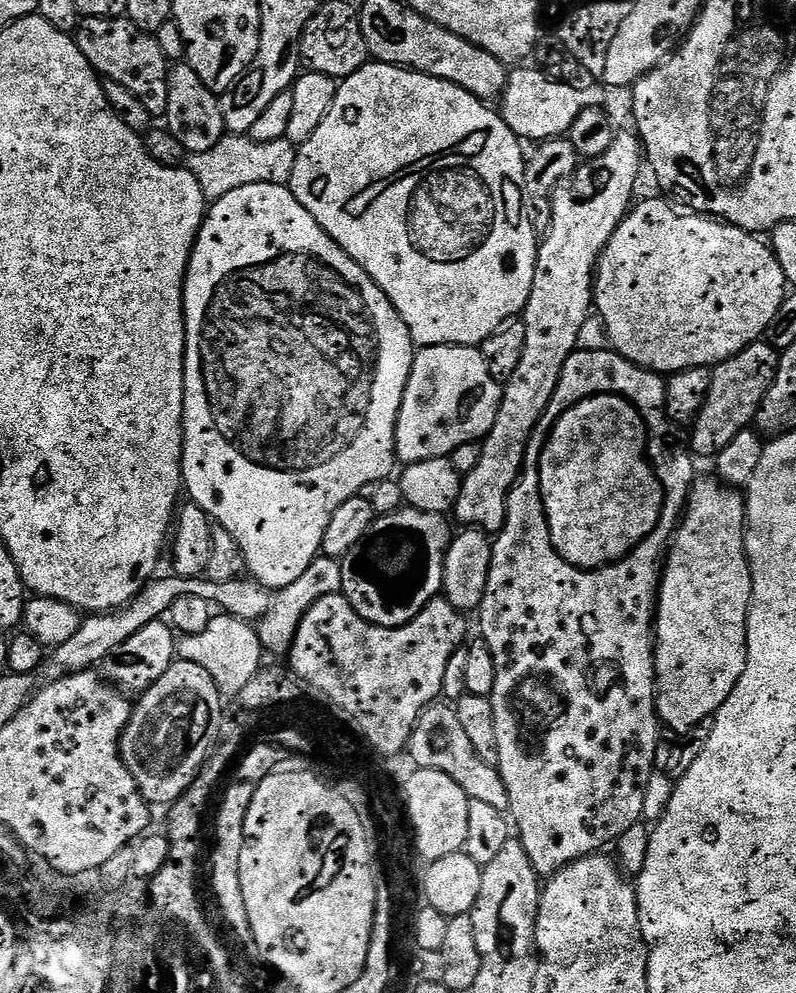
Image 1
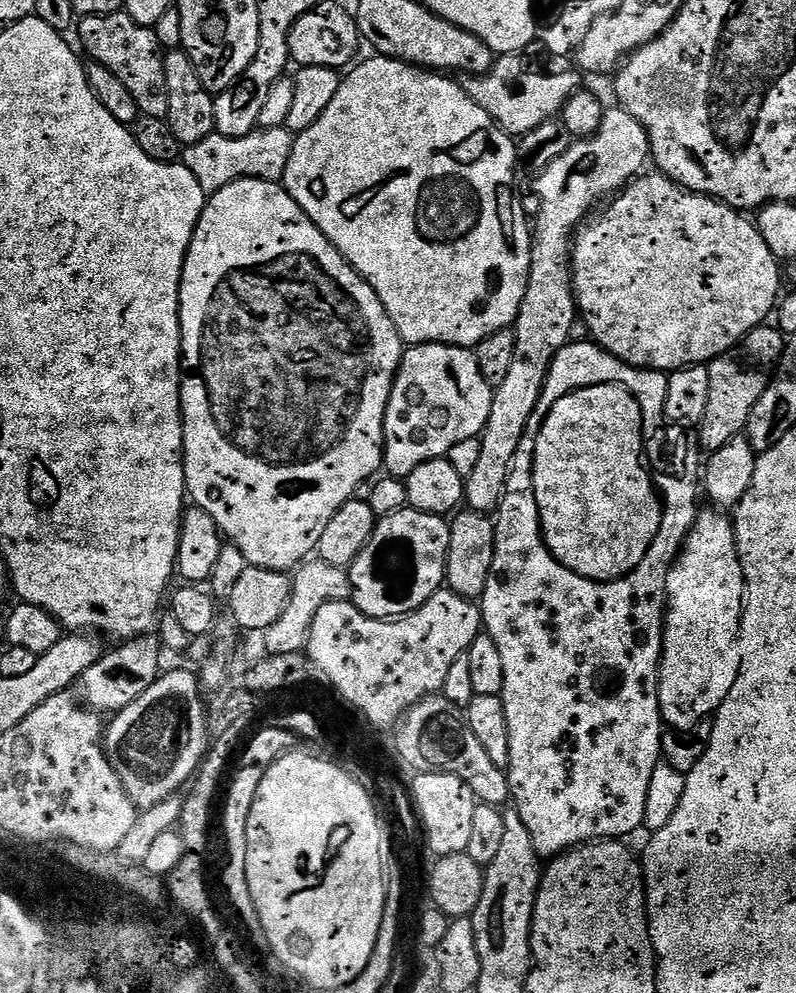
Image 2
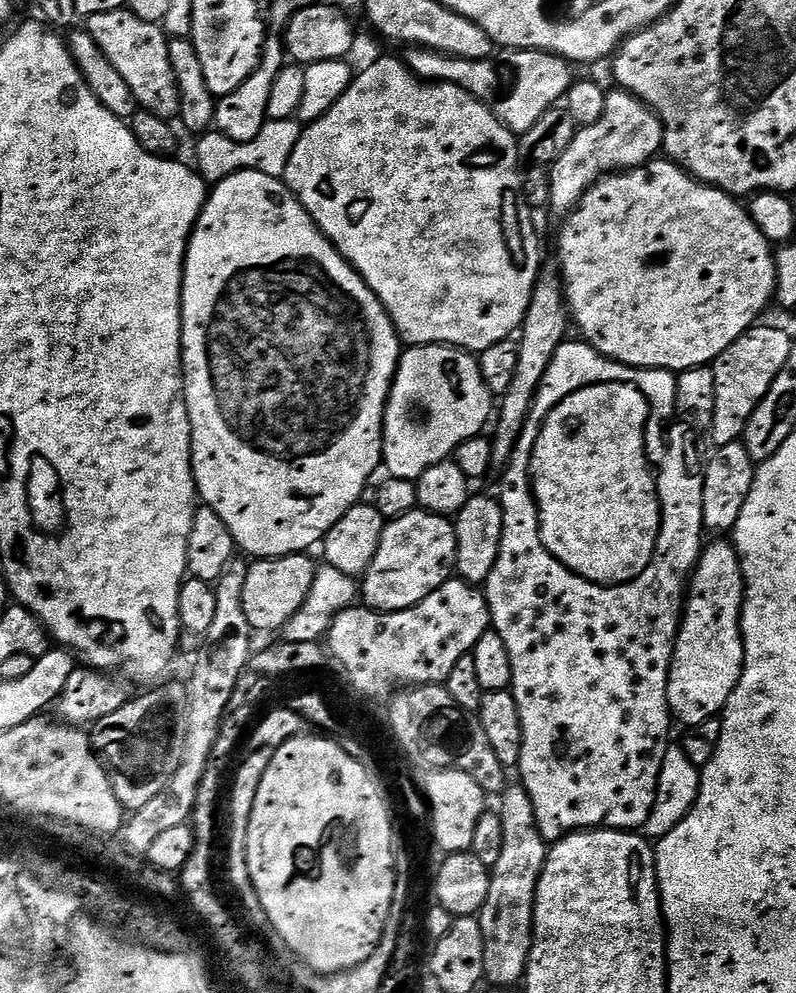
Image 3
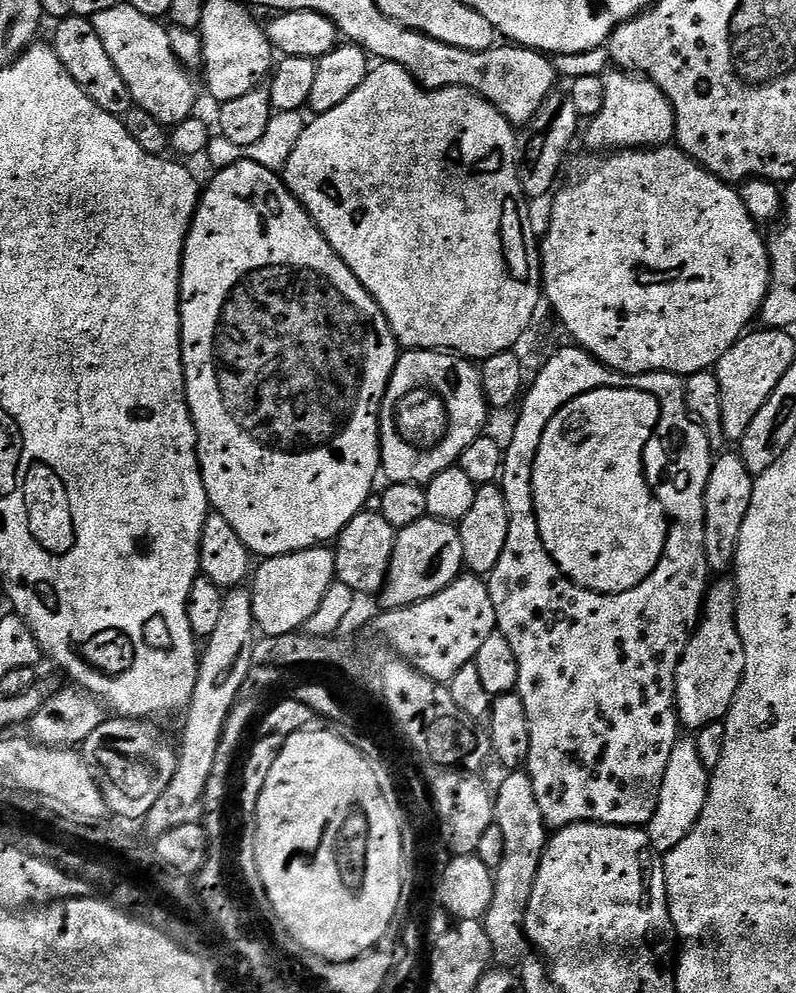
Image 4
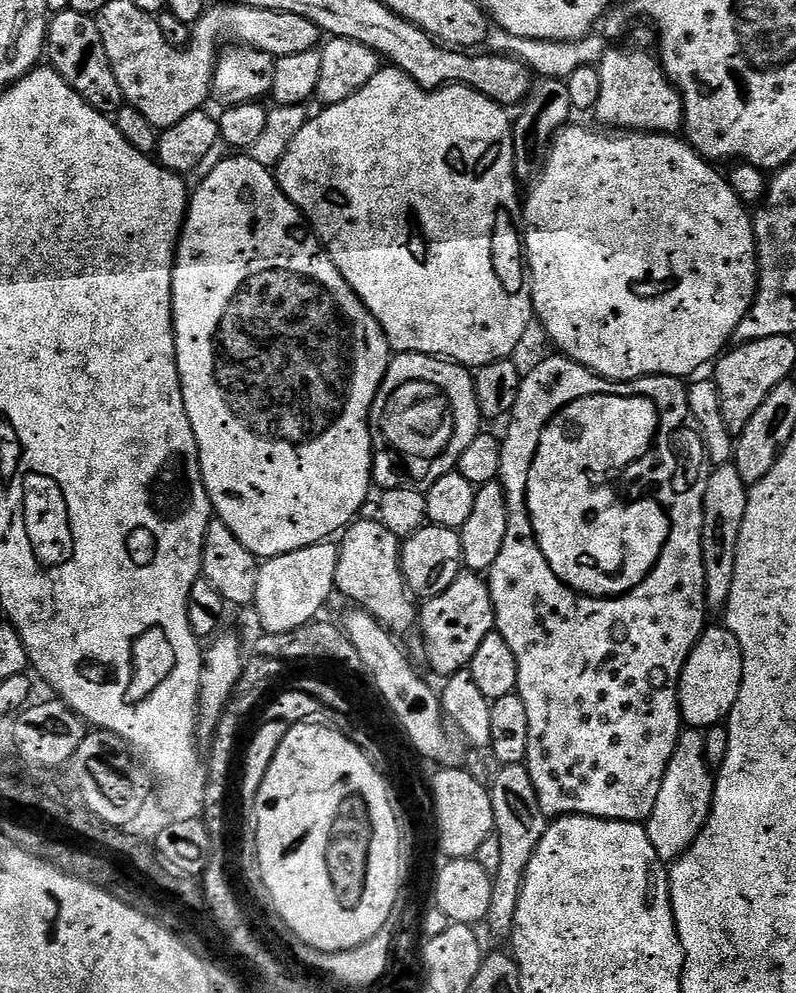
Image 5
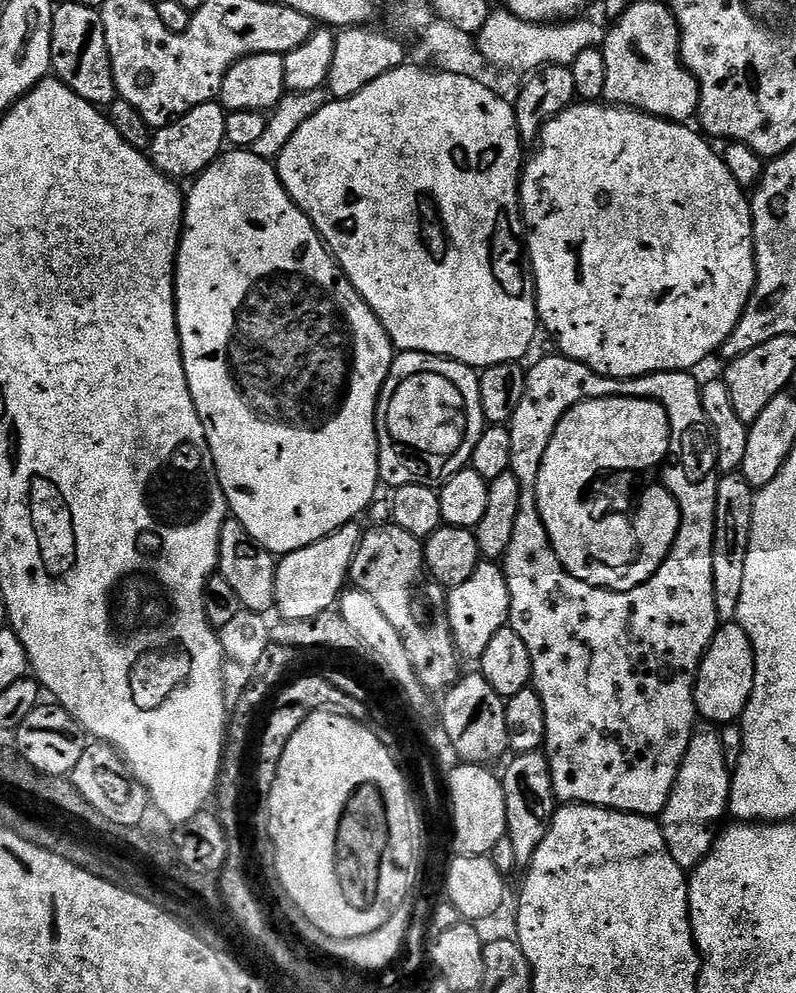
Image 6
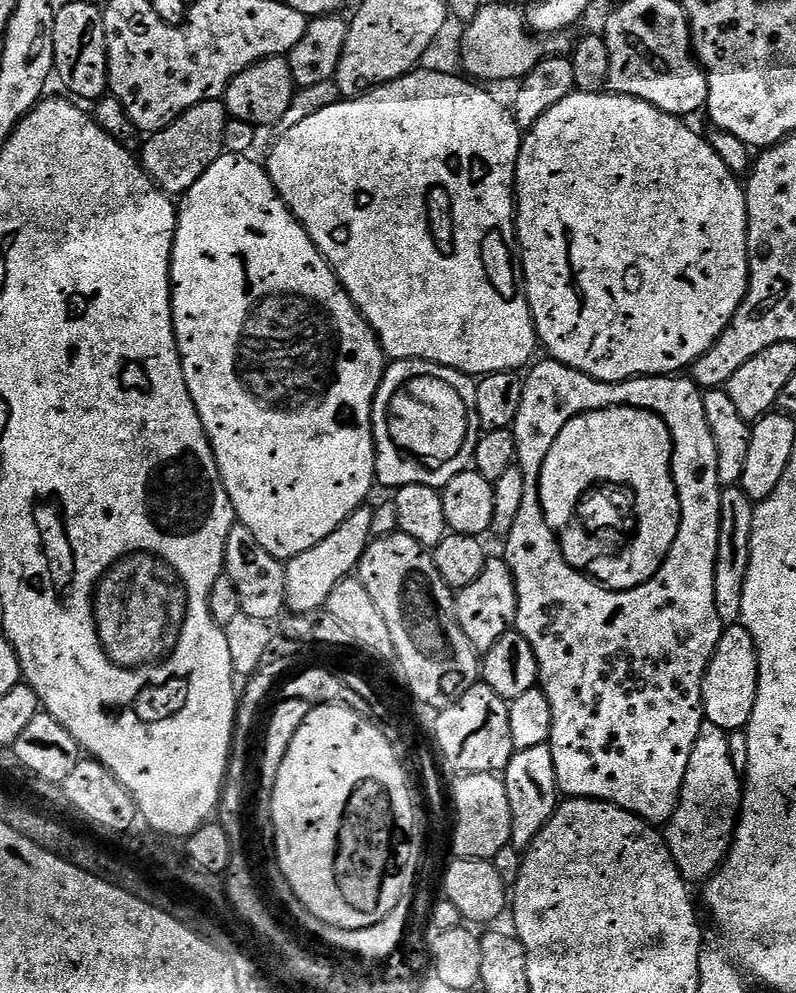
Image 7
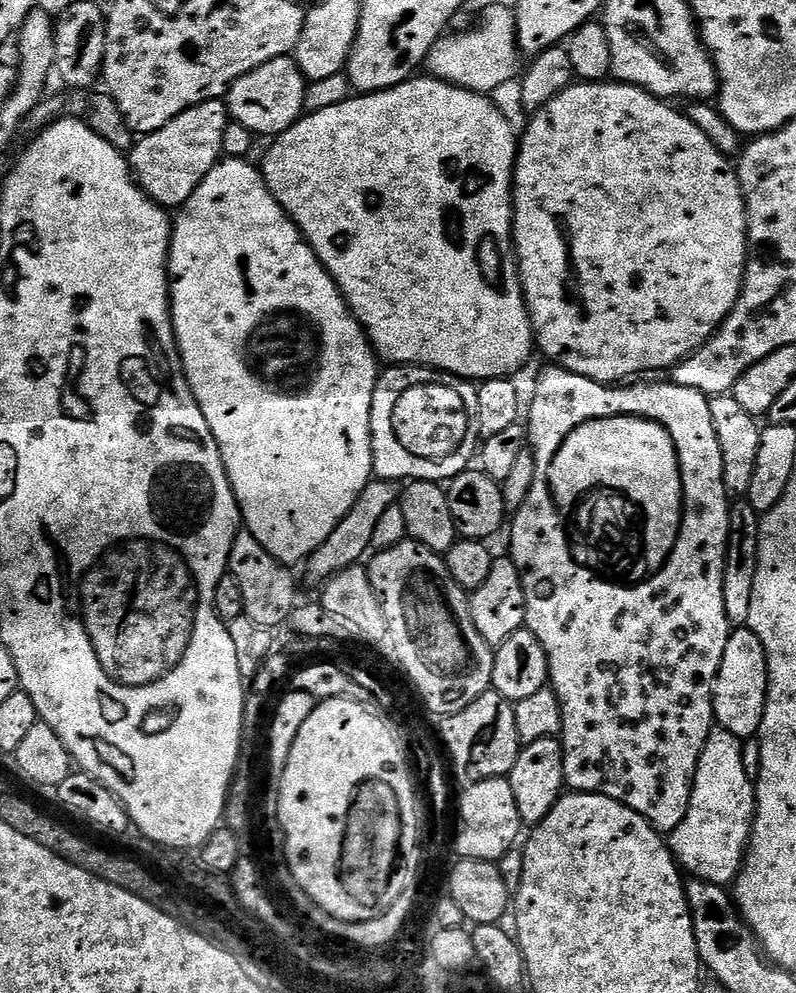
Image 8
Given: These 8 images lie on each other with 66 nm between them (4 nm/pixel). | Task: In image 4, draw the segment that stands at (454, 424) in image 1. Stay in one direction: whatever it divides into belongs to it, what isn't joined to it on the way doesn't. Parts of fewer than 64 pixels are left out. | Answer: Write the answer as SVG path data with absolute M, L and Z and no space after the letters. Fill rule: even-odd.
M408 350L396 361L396 369L388 383L384 401L380 407L380 466L388 484L410 482L427 486L442 470L453 467L459 461L462 450L485 431L490 409L480 381L479 367L473 361L448 350ZM425 388L444 403L448 415L448 429L444 437L429 452L424 452L420 439L424 436L424 424L412 420L408 413L408 399L412 392Z

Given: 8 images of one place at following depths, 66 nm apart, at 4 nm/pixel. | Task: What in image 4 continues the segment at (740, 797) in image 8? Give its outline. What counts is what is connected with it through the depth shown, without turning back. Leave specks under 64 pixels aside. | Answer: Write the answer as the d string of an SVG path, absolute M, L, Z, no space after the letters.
M690 736L677 739L666 764L662 786L659 788L658 806L655 807L654 816L646 825L648 837L657 852L661 854L669 852L696 825L708 797L709 775L709 769L706 769L698 756L695 739Z

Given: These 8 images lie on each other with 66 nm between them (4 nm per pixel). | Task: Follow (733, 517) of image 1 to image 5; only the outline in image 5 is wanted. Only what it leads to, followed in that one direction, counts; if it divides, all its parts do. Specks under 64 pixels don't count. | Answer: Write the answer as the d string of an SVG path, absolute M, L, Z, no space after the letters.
M705 628L680 679L680 715L683 723L689 729L699 730L723 725L739 701L745 673L744 648L739 638L728 628Z

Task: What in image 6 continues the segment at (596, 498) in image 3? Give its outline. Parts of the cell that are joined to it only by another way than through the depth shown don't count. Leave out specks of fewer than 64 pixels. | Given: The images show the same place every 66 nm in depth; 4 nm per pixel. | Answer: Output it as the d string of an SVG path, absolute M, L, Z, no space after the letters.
M603 396L582 400L570 410L566 410L550 438L550 446L546 446L546 454L538 470L536 505L558 562L562 562L562 566L574 578L595 588L605 588L611 592L629 592L645 584L660 569L674 546L674 538L680 525L680 508L668 508L671 494L667 487L656 492L656 496L648 496L648 500L644 500L648 508L640 508L640 516L636 516L632 524L628 524L628 520L604 520L604 524L592 524L592 520L588 520L588 512L580 508L580 500L576 500L576 496L580 496L584 480L588 480L588 476L592 476L596 468L607 470L636 468L636 464L663 465L669 459L671 442L672 431L668 415L656 400L646 400L642 396Z

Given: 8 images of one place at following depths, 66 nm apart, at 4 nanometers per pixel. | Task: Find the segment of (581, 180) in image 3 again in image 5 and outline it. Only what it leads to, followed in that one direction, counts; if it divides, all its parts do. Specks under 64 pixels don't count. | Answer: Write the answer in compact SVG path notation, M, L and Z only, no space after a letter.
M612 46L598 67L602 91L598 93L594 116L604 123L601 125L612 130L661 134L676 134L683 129L684 100L680 91L669 82L655 51Z

